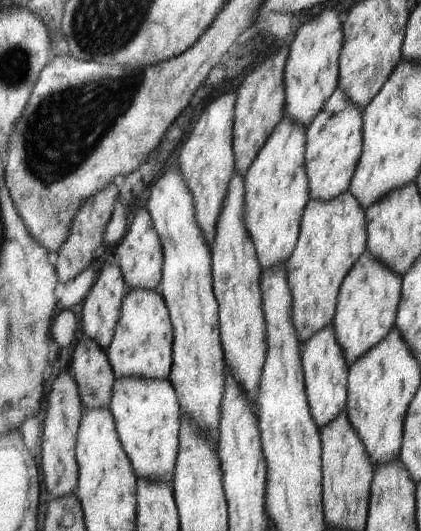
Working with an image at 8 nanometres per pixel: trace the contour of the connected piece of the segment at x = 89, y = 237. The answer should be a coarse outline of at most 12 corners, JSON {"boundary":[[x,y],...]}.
{"boundary":[[115,183],[77,212],[68,240],[52,255],[64,284],[102,252],[113,217]]}

